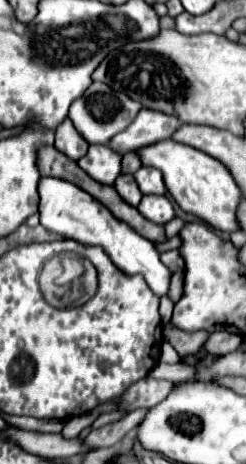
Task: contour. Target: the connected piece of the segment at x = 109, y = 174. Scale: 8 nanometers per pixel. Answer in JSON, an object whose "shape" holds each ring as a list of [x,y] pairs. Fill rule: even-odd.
{"shape":[[[89,146],[89,152],[77,162],[91,178],[101,184],[113,186],[121,174],[121,156],[109,150],[109,146]]]}

